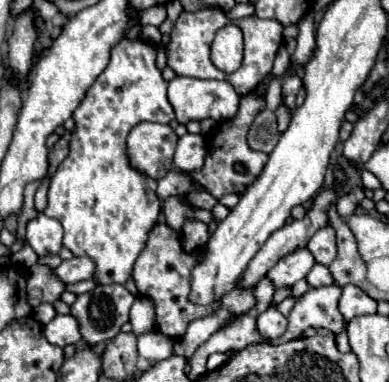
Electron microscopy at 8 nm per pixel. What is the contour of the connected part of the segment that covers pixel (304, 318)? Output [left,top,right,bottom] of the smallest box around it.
[280,283,344,343]

